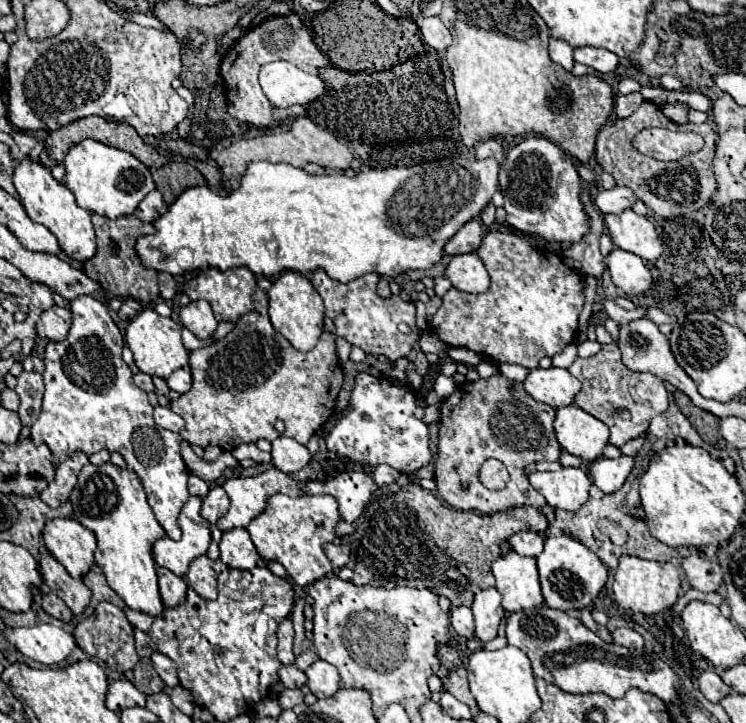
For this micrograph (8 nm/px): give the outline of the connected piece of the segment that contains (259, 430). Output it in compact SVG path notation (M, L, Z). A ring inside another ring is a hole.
M255 311L247 313L223 339L203 349L191 351L189 365L193 371L193 387L171 403L171 409L185 419L185 429L181 431L181 437L191 445L219 445L223 451L233 451L241 443L277 439L279 433L275 429L275 421L283 421L283 435L299 441L301 445L307 445L309 437L333 415L335 399L343 383L343 373L335 351L335 339L335 333L325 331L311 351L301 353L293 349L293 345L271 327L269 317Z

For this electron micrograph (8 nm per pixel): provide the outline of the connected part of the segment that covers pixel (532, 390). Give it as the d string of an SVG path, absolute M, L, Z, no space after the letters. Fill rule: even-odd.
M533 369L525 379L525 391L541 403L551 407L565 407L575 403L575 395L583 389L581 381L573 377L567 369Z

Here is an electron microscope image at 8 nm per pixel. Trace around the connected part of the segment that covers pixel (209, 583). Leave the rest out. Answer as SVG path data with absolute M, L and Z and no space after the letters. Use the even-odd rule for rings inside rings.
M197 557L191 565L189 565L189 573L187 573L187 583L191 589L197 591L197 595L201 595L203 599L215 599L217 597L217 573L211 567L211 559L209 557Z

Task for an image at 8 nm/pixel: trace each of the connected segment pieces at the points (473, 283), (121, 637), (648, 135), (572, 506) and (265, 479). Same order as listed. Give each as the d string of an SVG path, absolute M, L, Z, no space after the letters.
M477 253L451 257L445 277L453 283L455 289L465 293L485 293L491 283L489 273Z
M101 601L91 617L87 617L75 625L73 637L75 637L75 643L79 649L83 649L91 659L103 661L113 671L121 671L121 673L131 671L139 661L135 643L133 643L133 629L131 629L125 613L107 601Z
M645 129L643 141L633 141L633 147L659 161L677 161L703 147L703 139L697 133L673 133L669 129Z
M563 467L561 471L531 473L529 481L555 509L575 511L589 499L591 479L583 469Z
M269 469L265 473L259 473L255 477L237 477L237 479L229 479L225 481L223 489L227 491L229 499L231 499L231 507L229 511L217 521L217 527L221 531L231 531L237 527L247 527L251 523L251 519L255 519L265 507L267 507L267 497L275 495L275 493L283 493L289 497L299 497L305 495L305 483L293 479L289 473L283 473L279 469Z

